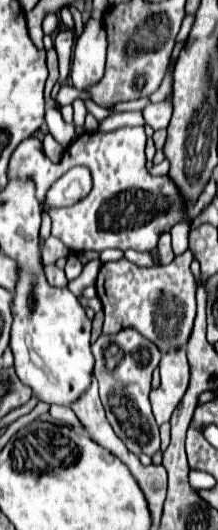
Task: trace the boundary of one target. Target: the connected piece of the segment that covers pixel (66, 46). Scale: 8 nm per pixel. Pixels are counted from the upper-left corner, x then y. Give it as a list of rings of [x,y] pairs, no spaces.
[[[60,29],[56,33],[56,41],[54,41],[54,47],[56,47],[56,53],[58,53],[58,63],[60,63],[60,79],[58,83],[54,85],[52,89],[52,99],[56,99],[62,83],[66,81],[68,73],[70,73],[70,55],[72,55],[72,45],[74,45],[74,29]]]

